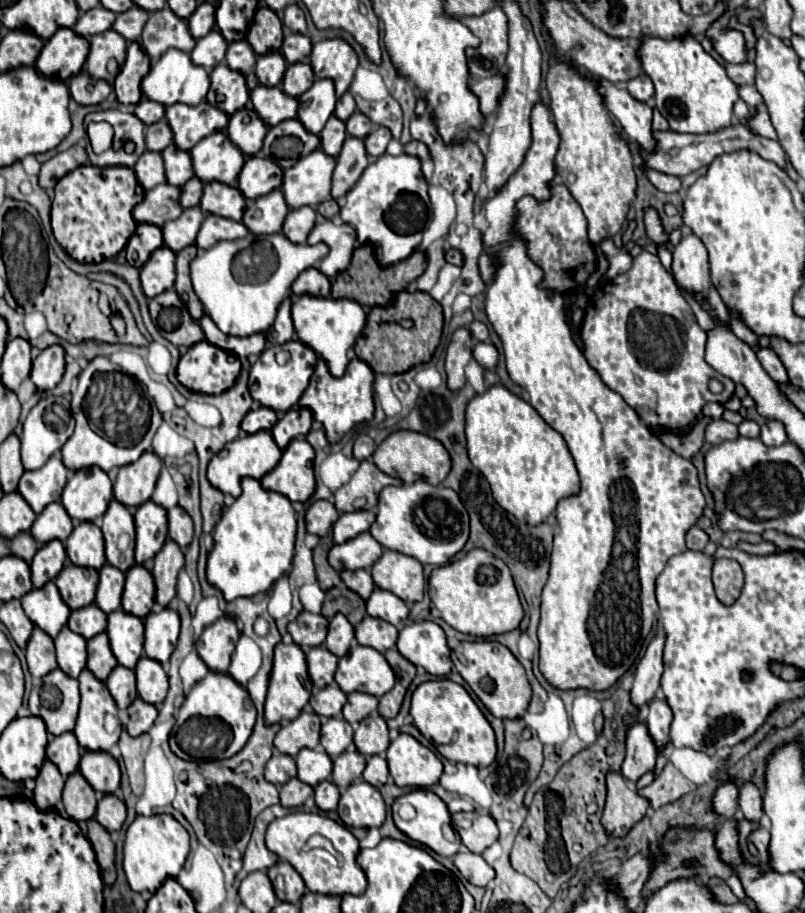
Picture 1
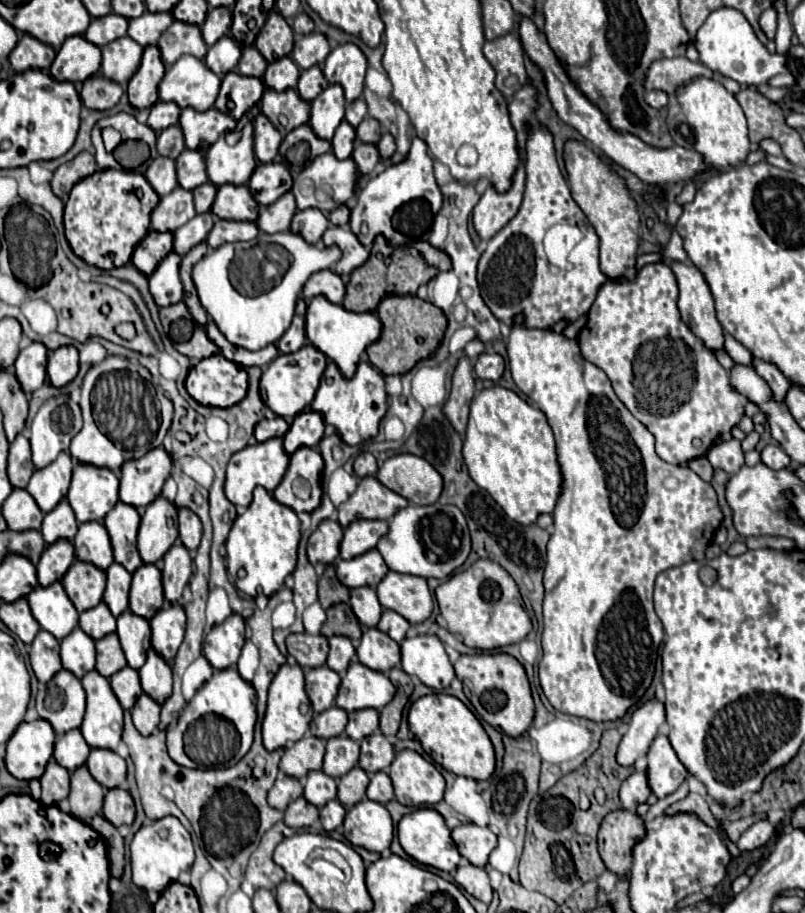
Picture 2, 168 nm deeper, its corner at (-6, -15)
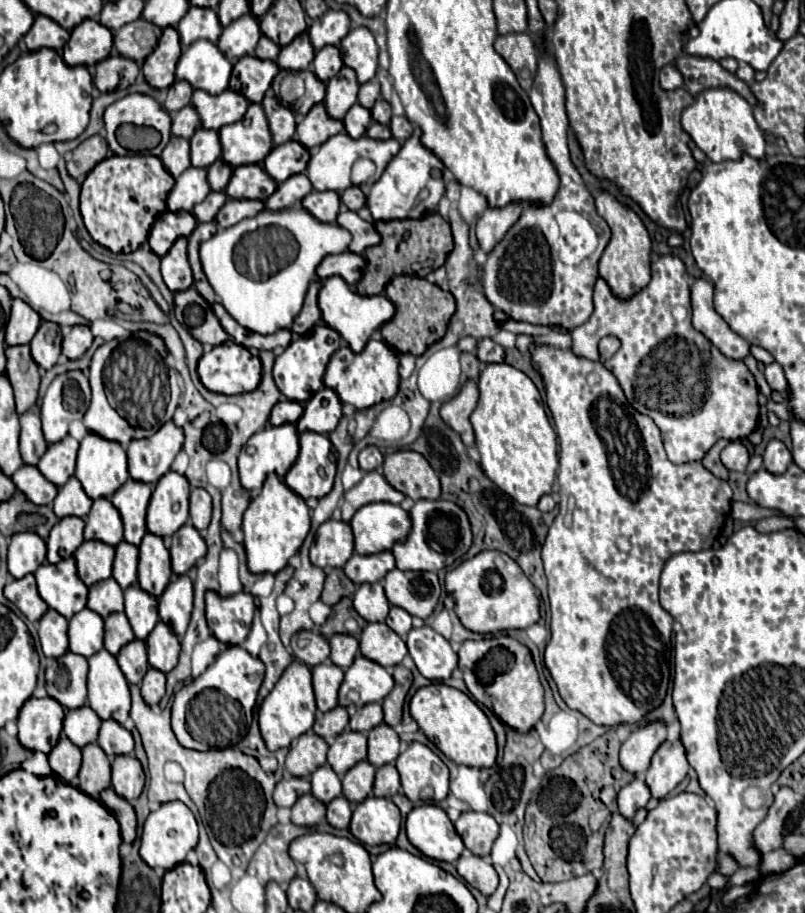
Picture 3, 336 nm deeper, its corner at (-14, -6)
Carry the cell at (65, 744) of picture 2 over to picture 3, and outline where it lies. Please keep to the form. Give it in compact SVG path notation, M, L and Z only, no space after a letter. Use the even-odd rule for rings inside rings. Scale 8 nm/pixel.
M87 704L81 706L79 710L67 710L63 720L65 736L79 748L83 748L85 744L97 742L99 726L101 726L101 718Z

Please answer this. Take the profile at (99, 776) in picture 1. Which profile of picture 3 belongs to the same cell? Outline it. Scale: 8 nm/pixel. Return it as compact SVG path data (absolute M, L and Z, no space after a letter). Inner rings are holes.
M101 722L97 742L109 758L115 758L119 754L133 754L133 736L119 722Z

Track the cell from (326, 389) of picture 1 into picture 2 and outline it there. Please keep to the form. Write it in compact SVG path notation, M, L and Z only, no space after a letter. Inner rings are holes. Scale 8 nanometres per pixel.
M335 363L327 365L327 371L323 373L323 379L319 383L319 389L315 393L315 399L311 403L311 411L323 415L323 421L333 425L347 445L359 445L371 437L377 435L379 423L387 411L387 393L385 393L385 381L381 373L369 365L359 363L357 373L353 379L345 379Z

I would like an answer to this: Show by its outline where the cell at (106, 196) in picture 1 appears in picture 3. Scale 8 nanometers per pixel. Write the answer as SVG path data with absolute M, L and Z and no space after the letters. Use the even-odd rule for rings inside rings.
M111 156L99 162L83 182L81 214L95 242L111 252L133 252L149 236L157 214L167 210L167 194L175 180L157 156Z

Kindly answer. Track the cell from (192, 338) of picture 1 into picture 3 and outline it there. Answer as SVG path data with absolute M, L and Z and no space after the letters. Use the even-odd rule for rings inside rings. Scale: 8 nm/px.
M207 308L207 314L205 314L205 320L203 324L191 328L191 334L201 342L201 344L207 344L207 346L219 346L223 344L229 334L223 330L223 326L219 324L217 316L213 314L211 308Z

